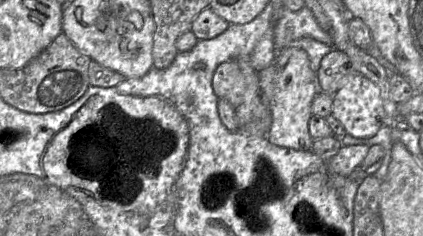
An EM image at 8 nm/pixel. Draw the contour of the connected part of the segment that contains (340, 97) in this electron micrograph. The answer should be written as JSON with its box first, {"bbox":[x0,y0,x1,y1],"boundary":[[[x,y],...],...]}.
{"bbox":[332,72,386,139],"boundary":[[[356,72],[341,81],[341,87],[332,96],[332,113],[344,127],[346,134],[359,139],[375,136],[386,125],[386,114],[379,88],[368,78]]]}

